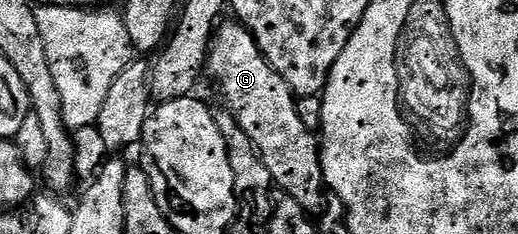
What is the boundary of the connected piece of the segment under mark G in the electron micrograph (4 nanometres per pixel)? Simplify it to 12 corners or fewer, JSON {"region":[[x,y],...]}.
{"region":[[236,19],[208,76],[274,186],[307,211],[327,186],[297,97]]}

